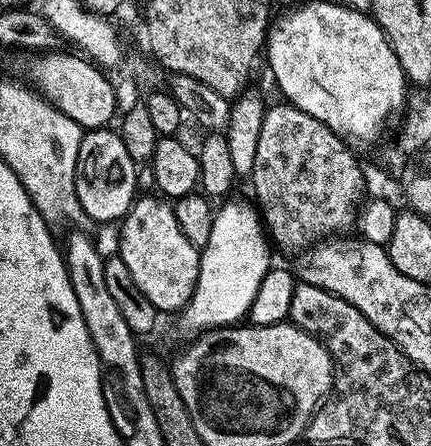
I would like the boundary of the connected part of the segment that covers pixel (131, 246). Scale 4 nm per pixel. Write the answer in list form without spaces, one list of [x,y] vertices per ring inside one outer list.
[[[159,197],[143,198],[136,202],[126,219],[122,220],[123,236],[119,239],[118,254],[125,261],[125,265],[129,265],[129,273],[133,273],[133,281],[140,296],[150,306],[155,307],[160,313],[179,313],[191,302],[199,285],[201,251],[200,248],[189,245],[185,233],[181,233],[175,208],[170,202]]]

